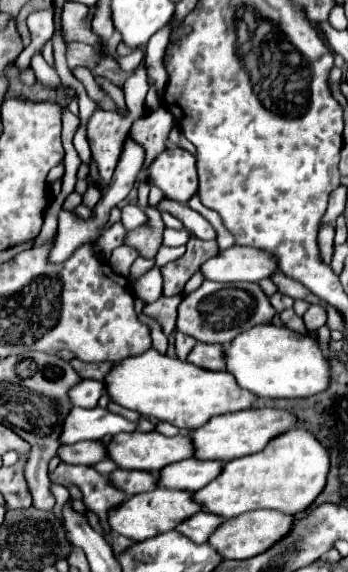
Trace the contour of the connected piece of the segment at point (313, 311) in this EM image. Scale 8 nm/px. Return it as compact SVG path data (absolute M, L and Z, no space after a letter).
M310 305L310 309L304 315L304 323L308 331L318 331L326 323L326 311L320 305Z

